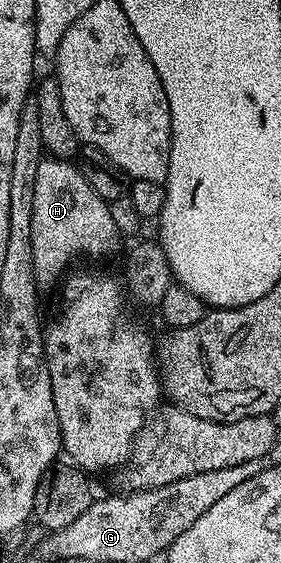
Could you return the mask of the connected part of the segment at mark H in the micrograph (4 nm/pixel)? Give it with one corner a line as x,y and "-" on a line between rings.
56,156
42,157
39,164
39,173
35,176
35,200
31,204
31,248
33,249
33,255
35,256
35,268
37,269
38,279
45,280
45,278
57,278
61,273
66,273
65,265
72,260
76,254
101,254
104,250
109,250
113,246
113,241
119,238
117,229
115,228
115,220
111,220
111,212
109,211
109,202
106,199
101,199
101,194
92,186
91,183
85,179
85,174
77,166
72,166
72,161
64,158
58,158

